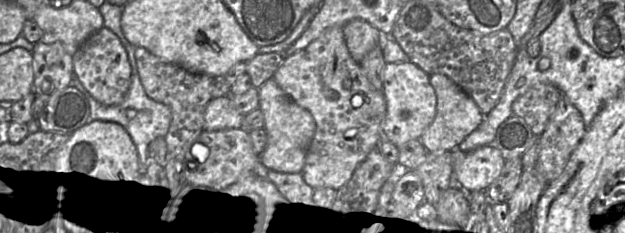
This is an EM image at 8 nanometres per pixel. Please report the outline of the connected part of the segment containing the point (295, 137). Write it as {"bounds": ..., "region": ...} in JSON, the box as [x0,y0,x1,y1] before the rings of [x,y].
{"bounds":[258,79,316,174],"region":[[[268,79],[258,88],[259,109],[264,116],[267,142],[260,156],[262,164],[270,171],[283,174],[301,174],[308,147],[313,139],[316,123],[312,114],[295,103],[275,82]]]}

